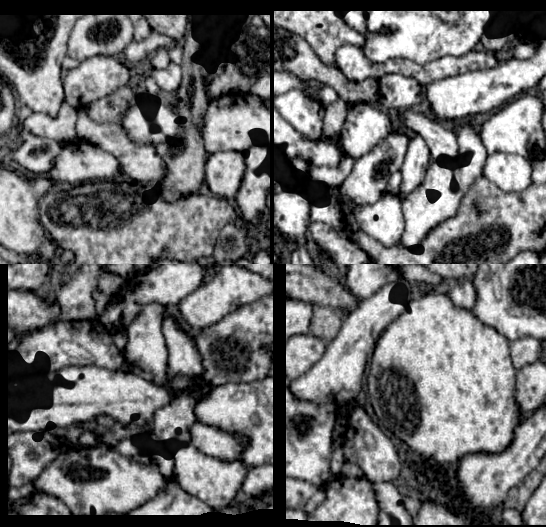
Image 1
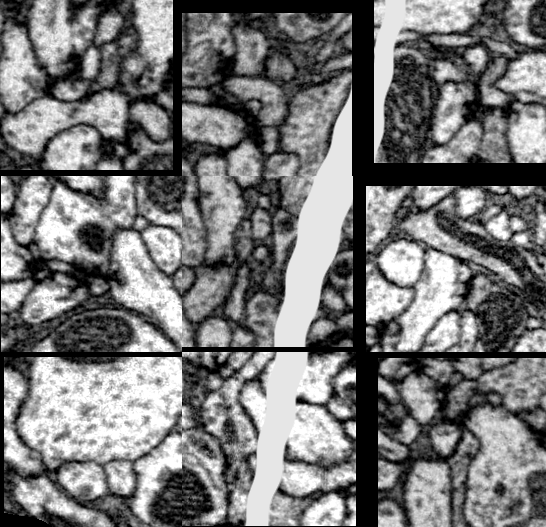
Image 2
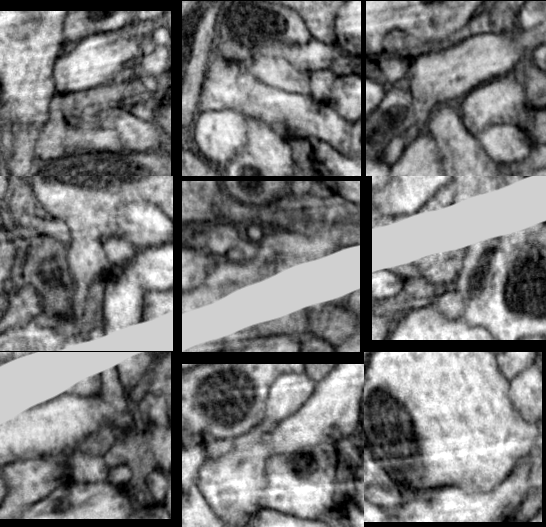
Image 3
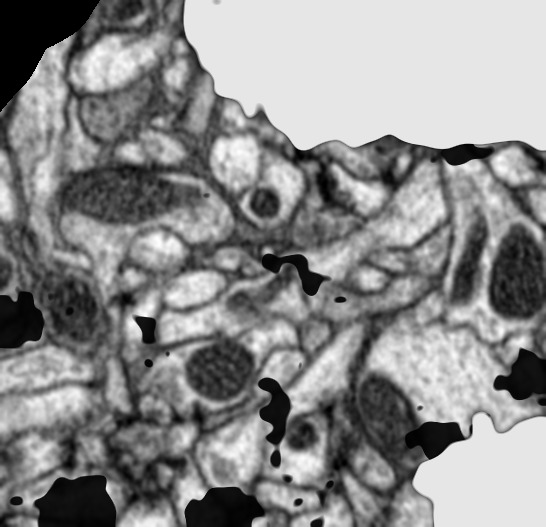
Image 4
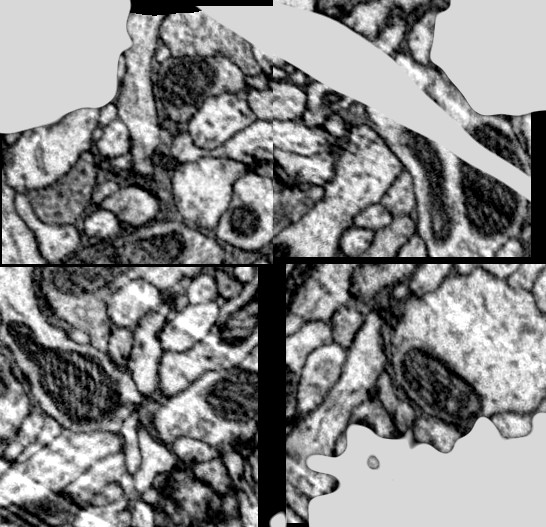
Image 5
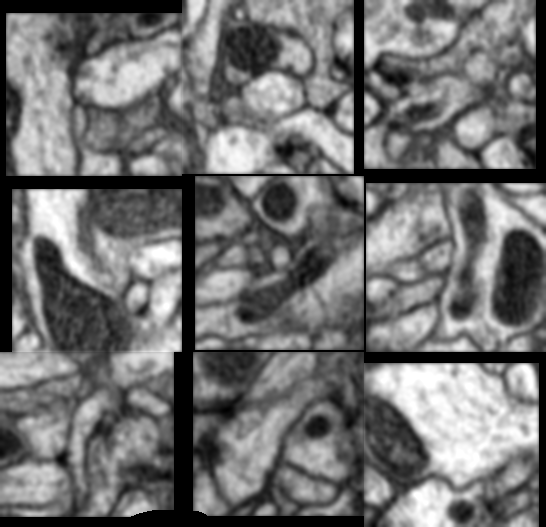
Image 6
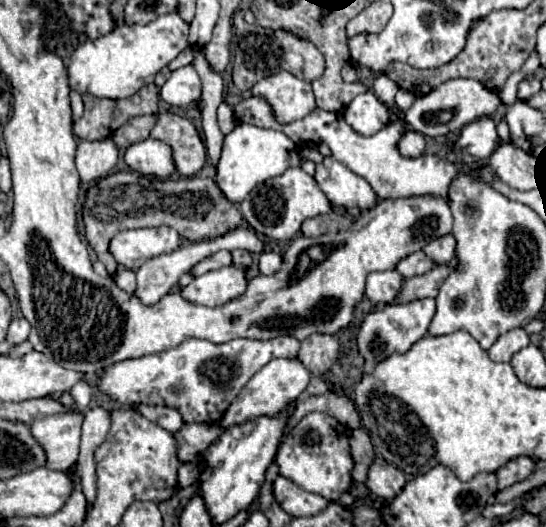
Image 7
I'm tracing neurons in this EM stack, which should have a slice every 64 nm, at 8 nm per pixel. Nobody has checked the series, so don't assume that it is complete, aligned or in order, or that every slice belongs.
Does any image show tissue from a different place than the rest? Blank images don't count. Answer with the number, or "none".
none

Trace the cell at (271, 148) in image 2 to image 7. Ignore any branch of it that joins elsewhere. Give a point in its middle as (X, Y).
(126, 279)

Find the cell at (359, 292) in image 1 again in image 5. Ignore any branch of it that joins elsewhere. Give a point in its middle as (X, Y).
(354, 241)

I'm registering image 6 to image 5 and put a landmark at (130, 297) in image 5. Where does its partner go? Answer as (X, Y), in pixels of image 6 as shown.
(165, 253)

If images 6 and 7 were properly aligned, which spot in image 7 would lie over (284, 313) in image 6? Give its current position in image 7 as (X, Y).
(272, 315)

